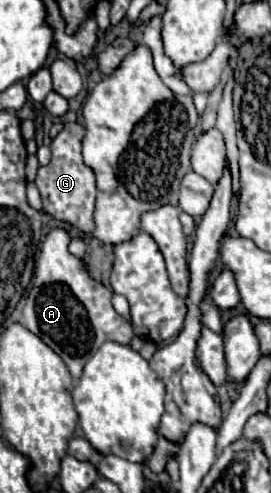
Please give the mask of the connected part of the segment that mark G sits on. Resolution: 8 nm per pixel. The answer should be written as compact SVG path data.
M67 122L65 128L51 142L51 160L47 166L39 166L35 184L43 198L43 210L57 218L59 222L67 222L77 230L93 232L93 210L95 210L95 174L81 160L81 140L85 136L85 128L77 122Z

